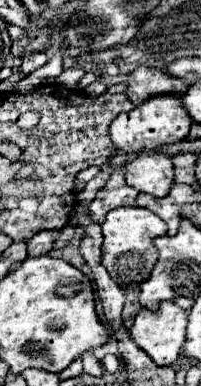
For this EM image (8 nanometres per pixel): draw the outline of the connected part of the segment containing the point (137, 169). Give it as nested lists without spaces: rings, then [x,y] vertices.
[[[140,151],[136,159],[126,165],[126,183],[140,193],[166,197],[174,185],[172,159],[152,151]]]

